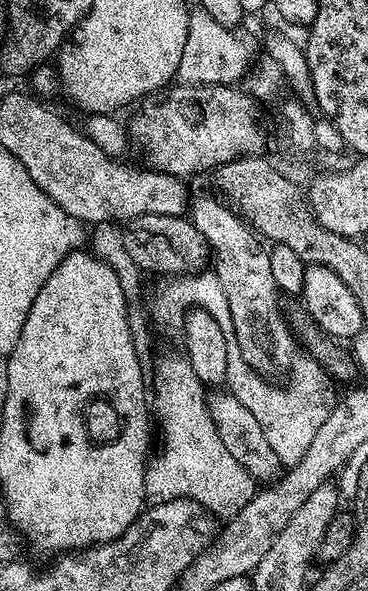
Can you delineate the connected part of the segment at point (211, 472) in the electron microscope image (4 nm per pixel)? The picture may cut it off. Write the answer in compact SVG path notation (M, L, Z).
M182 394L171 395L170 404L160 408L162 456L155 460L153 457L146 469L147 497L154 502L179 498L195 500L215 518L235 516L254 497L256 481L228 450L224 450L224 442L220 442L220 434L214 431L209 413L186 404L186 398Z

